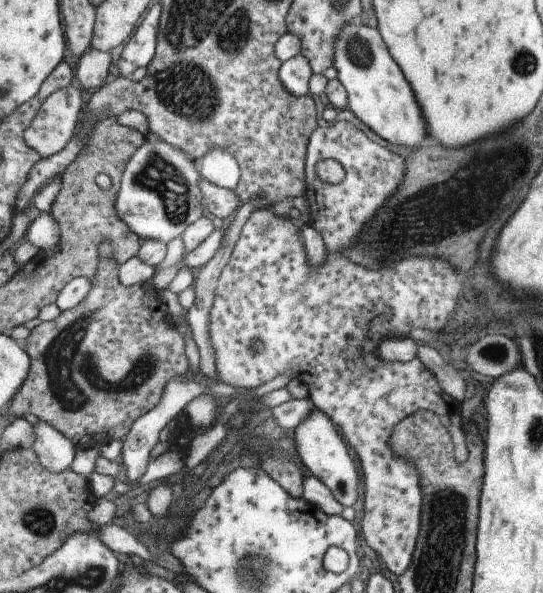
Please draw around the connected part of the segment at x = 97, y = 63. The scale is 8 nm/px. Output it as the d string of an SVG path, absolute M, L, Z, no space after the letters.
M89 49L75 66L76 79L85 90L101 89L109 78L111 54L108 51Z

